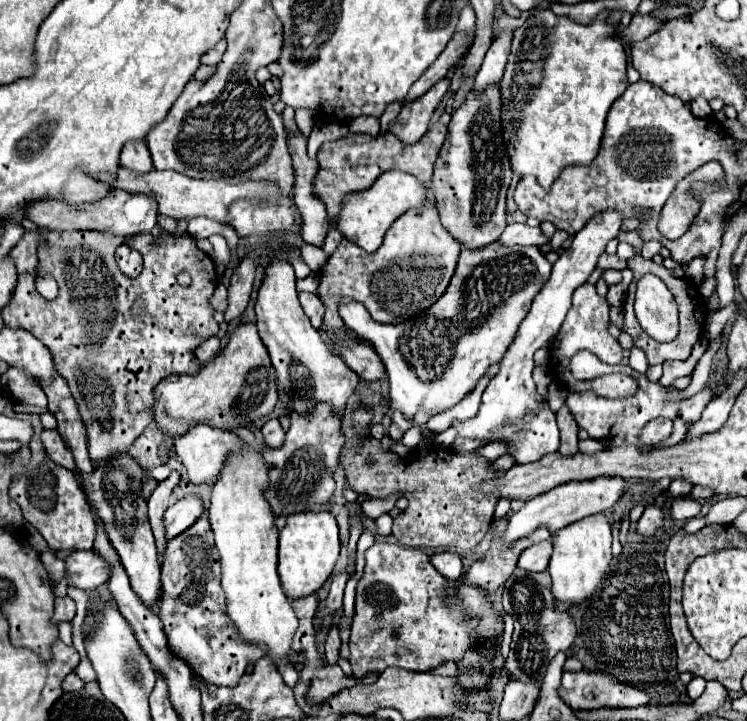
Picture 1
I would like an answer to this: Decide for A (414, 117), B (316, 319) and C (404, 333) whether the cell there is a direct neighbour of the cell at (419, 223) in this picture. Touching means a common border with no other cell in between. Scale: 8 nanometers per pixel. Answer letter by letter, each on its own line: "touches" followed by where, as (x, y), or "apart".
A: apart
B: touches (325, 309)
C: touches (400, 321)

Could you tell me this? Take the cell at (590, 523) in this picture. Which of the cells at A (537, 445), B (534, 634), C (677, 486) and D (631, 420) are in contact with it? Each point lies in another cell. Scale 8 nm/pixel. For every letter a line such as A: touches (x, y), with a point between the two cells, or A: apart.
A: apart
B: touches (550, 586)
C: apart
D: apart

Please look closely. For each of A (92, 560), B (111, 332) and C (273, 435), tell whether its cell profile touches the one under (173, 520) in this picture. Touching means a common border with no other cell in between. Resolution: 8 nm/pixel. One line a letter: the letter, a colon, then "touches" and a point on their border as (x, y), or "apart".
A: apart
B: apart
C: apart

